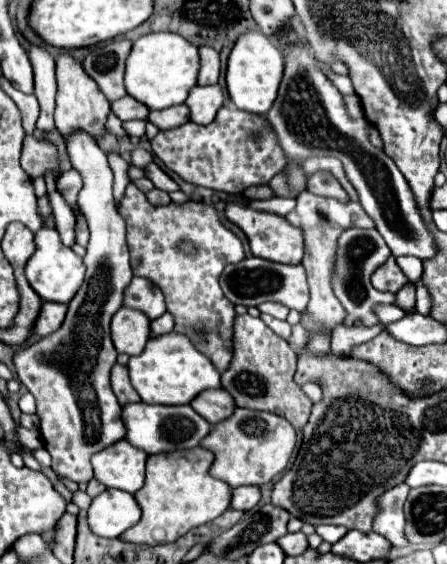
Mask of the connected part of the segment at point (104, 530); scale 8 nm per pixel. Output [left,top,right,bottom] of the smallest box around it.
[87,490,141,538]

